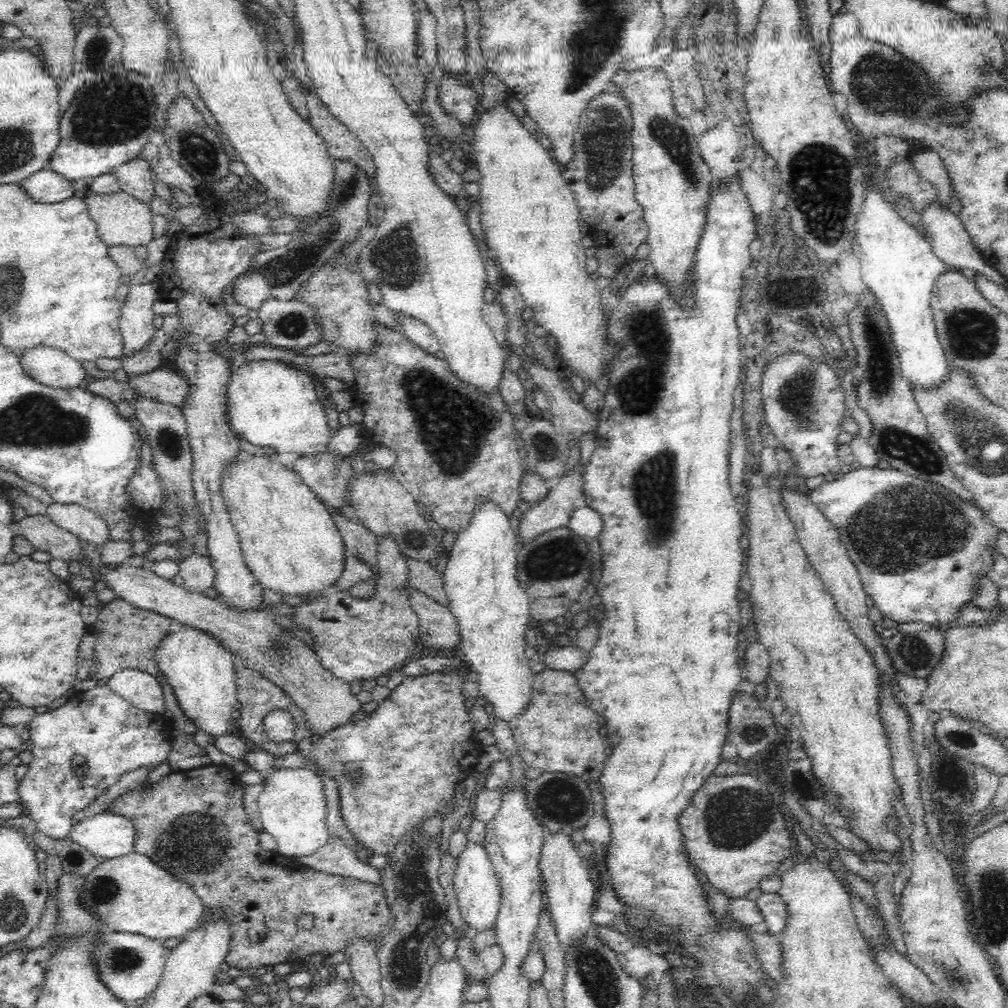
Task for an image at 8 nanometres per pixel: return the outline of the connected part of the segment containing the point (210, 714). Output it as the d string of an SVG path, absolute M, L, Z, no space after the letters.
M174 625L170 634L158 641L158 648L155 650L155 664L168 678L180 708L192 718L198 730L203 730L209 736L226 735L230 719L233 718L233 704L237 701L235 661L235 655L218 638L194 626Z

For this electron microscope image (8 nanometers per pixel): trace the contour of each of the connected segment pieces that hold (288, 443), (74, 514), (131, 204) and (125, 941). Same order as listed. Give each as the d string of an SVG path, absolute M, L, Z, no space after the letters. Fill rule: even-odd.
M250 359L232 373L227 390L227 409L234 432L255 444L269 446L276 453L297 452L301 456L326 450L334 432L328 426L328 418L323 409L313 380L302 370L274 359Z
M53 502L47 506L47 515L58 526L76 535L81 543L100 544L108 541L106 523L82 505Z
M118 191L112 194L92 194L86 197L90 217L97 226L97 235L107 246L144 246L154 238L154 226L152 217L154 216L149 204L137 200L136 197Z
M106 930L101 936L102 946L98 948L97 965L102 981L122 1001L128 1004L141 1003L156 988L170 951L162 944L162 940L142 934Z

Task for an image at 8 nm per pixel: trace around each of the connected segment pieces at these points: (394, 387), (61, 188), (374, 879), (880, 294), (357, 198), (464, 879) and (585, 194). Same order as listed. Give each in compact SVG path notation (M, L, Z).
M374 320L373 329L375 330L375 337L373 345L368 351L360 351L358 349L352 351L349 354L350 366L353 372L353 393L356 404L361 407L363 418L361 422L362 427L362 440L368 444L374 444L375 446L385 446L392 449L397 454L396 462L391 466L395 479L402 485L402 488L412 495L412 498L416 502L422 502L428 508L428 512L432 514L433 520L438 524L440 530L446 532L454 532L458 534L468 528L470 520L474 514L478 512L486 504L491 502L494 506L497 506L498 510L502 511L504 516L512 519L512 512L518 508L518 504L522 502L520 496L520 485L522 482L522 476L524 476L524 470L520 466L519 446L516 440L516 430L514 426L514 414L510 411L510 407L506 405L504 397L500 394L498 389L486 390L478 385L472 385L470 381L464 381L464 379L458 377L458 374L454 373L448 365L446 359L440 359L434 354L428 354L422 350L418 345L408 340L405 335L402 335L400 331L388 328L384 324L380 324L379 321Z
M40 170L21 182L22 187L40 203L58 203L79 196L72 182L54 170Z
M330 838L328 844L318 852L292 859L324 874L361 880L379 888L379 890L384 890L384 872L382 869L372 867L372 865L358 859L351 850L348 850L337 840Z
M872 189L866 192L860 220L854 232L857 243L862 249L862 282L866 290L870 290L876 298L877 304L886 317L887 329L891 334L891 341L899 360L902 378L913 390L936 390L948 380L950 367L947 363L945 350L940 344L936 330L934 313L931 309L931 294L938 276L951 270L934 256L929 237L919 228L906 223L899 214L890 209L881 194Z
M346 159L332 160L334 178L328 191L326 208L303 227L293 239L282 248L264 250L256 257L247 274L234 282L236 302L250 310L260 310L260 306L270 298L276 300L300 301L303 287L316 277L330 262L342 256L342 250L354 243L358 232L368 223L368 203L372 196L373 182L369 175L354 162Z
M468 841L466 848L456 858L455 868L453 889L457 894L461 917L465 924L476 932L494 927L500 906L501 890L487 850L476 842Z
M602 92L594 97L583 109L581 122L574 133L572 151L574 158L562 166L562 175L568 184L569 190L574 194L580 221L586 222L589 236L593 238L593 247L596 248L595 257L598 260L597 273L613 279L623 266L633 261L636 248L644 243L648 227L642 219L642 207L635 199L634 180L632 179L631 159L632 146L630 143L631 116L625 102L613 93Z

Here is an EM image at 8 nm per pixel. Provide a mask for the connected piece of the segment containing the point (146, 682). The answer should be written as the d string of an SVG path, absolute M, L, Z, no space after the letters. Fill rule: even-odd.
M125 669L113 674L107 686L129 704L149 713L164 713L164 694L155 676L145 671Z

